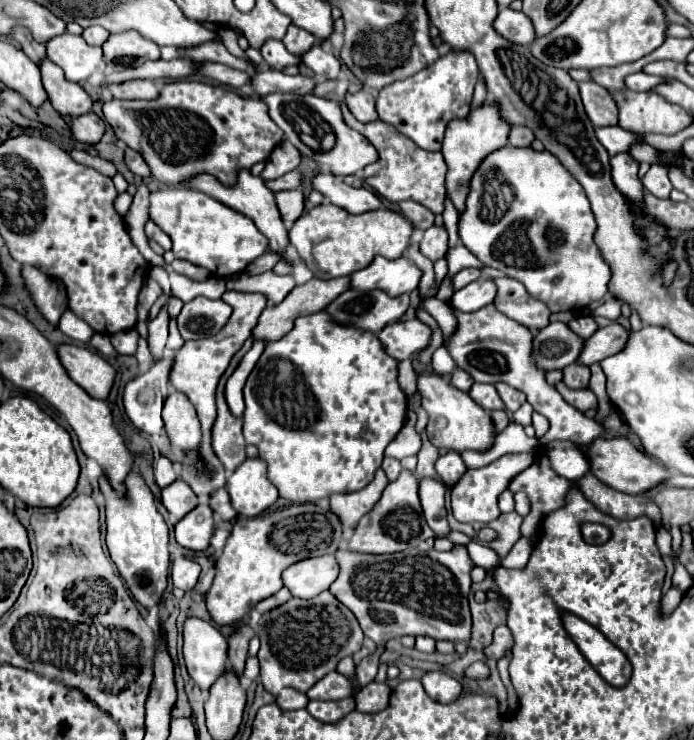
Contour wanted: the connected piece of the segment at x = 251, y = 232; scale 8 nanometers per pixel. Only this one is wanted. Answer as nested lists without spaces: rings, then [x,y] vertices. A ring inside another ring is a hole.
[[[161,188],[149,194],[149,218],[171,238],[175,258],[207,268],[213,276],[227,278],[245,270],[257,256],[265,254],[267,240],[257,226],[219,200],[191,188]]]

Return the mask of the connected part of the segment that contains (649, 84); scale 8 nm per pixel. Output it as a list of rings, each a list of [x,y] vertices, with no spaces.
[[[645,72],[631,74],[627,80],[629,80],[629,88],[633,88],[633,90],[653,90],[655,86],[669,82],[661,76],[651,76],[651,74],[645,74]]]

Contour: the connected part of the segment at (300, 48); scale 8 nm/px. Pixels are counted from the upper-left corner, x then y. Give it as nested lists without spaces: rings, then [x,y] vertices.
[[[291,24],[283,38],[283,44],[289,52],[293,52],[293,56],[301,56],[301,54],[305,54],[305,50],[309,50],[315,44],[315,36],[297,28],[295,24]]]

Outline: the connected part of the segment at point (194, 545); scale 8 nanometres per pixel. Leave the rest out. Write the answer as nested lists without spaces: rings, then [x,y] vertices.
[[[201,502],[195,510],[191,510],[183,520],[177,522],[175,526],[175,540],[189,550],[207,550],[209,540],[213,536],[215,520],[213,520],[213,510],[209,508],[207,502]]]

